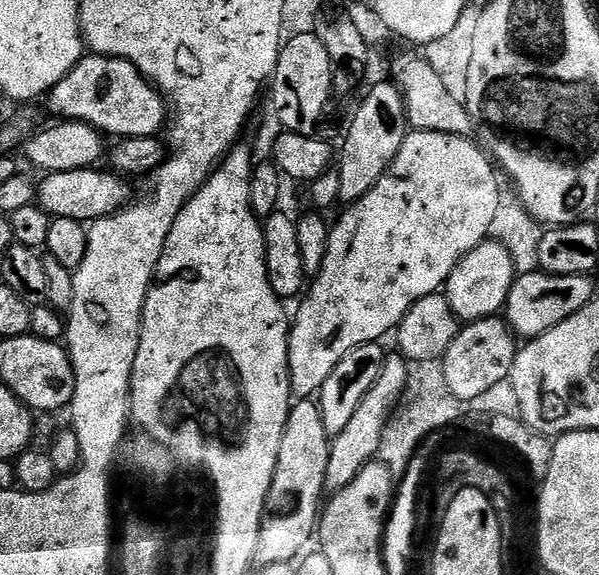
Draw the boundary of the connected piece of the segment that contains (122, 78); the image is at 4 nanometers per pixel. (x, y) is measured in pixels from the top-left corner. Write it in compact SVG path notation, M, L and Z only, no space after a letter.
M88 53L46 95L45 103L59 120L84 122L112 139L154 138L164 133L169 106L162 94L129 60Z

